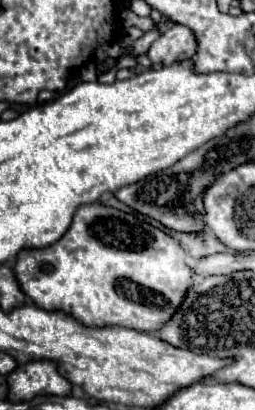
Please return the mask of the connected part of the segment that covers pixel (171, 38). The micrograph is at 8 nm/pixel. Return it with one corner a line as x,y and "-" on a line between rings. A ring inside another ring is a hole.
172,25
164,31
148,49
148,57
154,65
172,65
192,59
196,53
196,39
184,25

